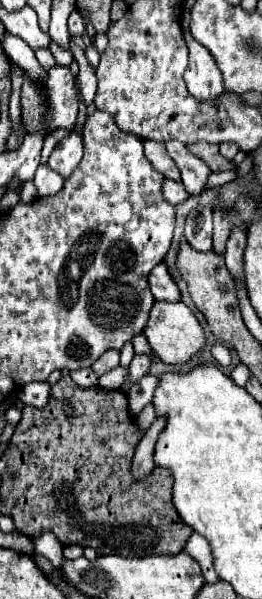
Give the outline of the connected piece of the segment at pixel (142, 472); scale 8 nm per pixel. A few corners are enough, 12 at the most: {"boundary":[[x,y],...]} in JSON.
{"boundary":[[159,416],[141,438],[133,456],[133,474],[143,478],[155,468],[155,440],[163,430]]}

